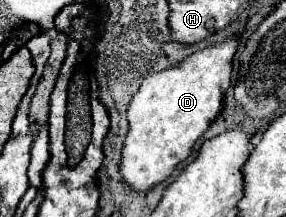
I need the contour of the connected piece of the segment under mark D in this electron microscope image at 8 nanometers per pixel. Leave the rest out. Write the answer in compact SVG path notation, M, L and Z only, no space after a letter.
M237 37L207 47L203 51L197 51L187 59L183 59L177 67L153 73L143 81L143 85L139 87L139 91L135 93L135 97L127 107L129 133L123 141L121 163L119 163L119 173L125 185L129 185L139 193L147 193L155 185L163 183L175 171L175 167L191 155L195 141L209 129L211 121L221 111L223 95L231 83L231 65L233 65L235 51L237 51Z

